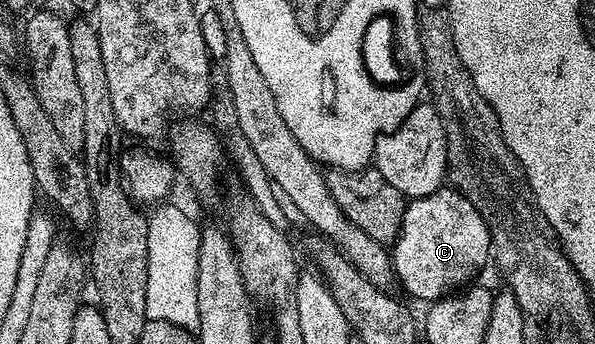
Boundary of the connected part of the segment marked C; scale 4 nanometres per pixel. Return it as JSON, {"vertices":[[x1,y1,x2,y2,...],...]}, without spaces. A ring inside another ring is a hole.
{"vertices":[[442,185,438,191,427,197,408,200,401,221,401,228,391,247,393,274,396,282,413,299,429,299,436,301,444,299,446,295,472,284,473,279,481,271,481,266,491,259,489,249,489,230,484,217,452,186]]}

